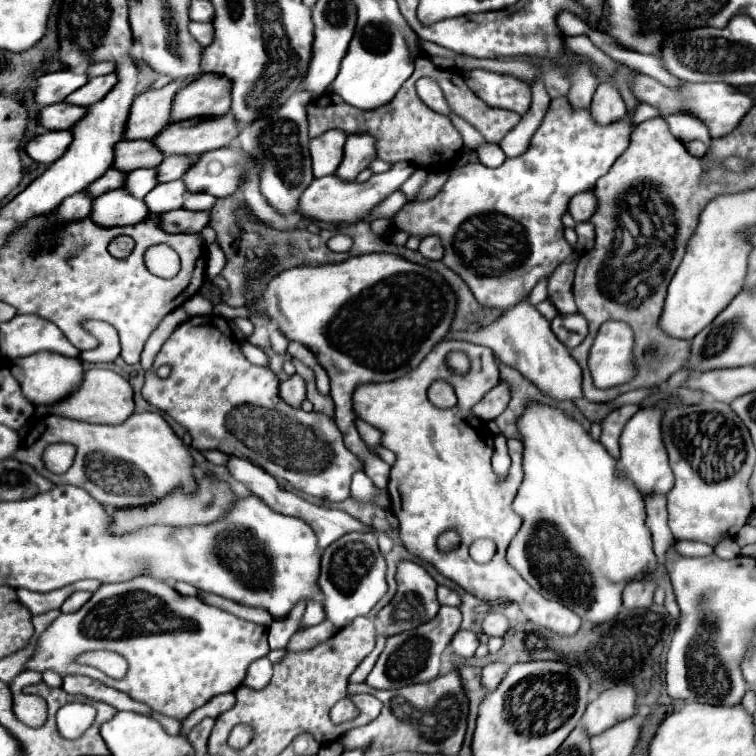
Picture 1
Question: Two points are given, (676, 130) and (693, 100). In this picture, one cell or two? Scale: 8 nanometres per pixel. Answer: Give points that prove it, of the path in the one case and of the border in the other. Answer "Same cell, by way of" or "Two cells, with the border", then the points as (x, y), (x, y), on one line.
Two cells, with the border (666, 117), (672, 116), (672, 113), (693, 114), (694, 117), (698, 117), (699, 120), (702, 120), (707, 125), (709, 134), (711, 135), (712, 139)

